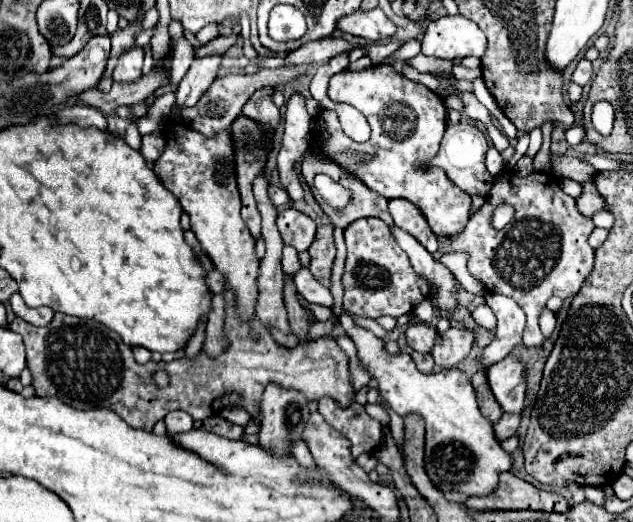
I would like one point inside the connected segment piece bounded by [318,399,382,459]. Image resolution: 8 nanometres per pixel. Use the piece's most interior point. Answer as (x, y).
(364, 432)

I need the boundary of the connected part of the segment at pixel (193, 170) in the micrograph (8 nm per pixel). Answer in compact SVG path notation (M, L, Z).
M168 119L164 125L166 149L154 163L154 173L180 201L190 215L192 231L202 249L210 255L216 269L226 277L226 285L236 293L240 315L254 315L256 305L256 275L258 259L254 253L254 239L240 217L242 201L234 173L234 143L232 131L224 129L212 137L200 135L184 121Z

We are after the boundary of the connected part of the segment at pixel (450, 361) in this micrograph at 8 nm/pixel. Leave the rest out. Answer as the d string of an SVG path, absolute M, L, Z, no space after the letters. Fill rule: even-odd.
M450 327L448 331L440 333L432 349L436 367L446 369L460 363L464 357L468 357L474 341L476 341L476 333L464 327Z

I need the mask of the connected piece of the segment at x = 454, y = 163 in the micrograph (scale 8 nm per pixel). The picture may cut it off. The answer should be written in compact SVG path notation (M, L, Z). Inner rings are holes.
M460 121L456 125L447 126L440 153L431 161L430 166L442 167L448 177L466 193L466 195L490 195L492 185L496 183L496 177L492 177L485 167L485 156L489 149L486 137L480 129L476 129L464 121ZM466 151L466 153L464 153Z

